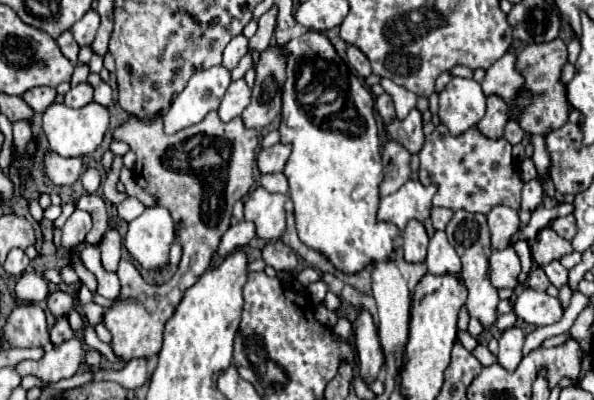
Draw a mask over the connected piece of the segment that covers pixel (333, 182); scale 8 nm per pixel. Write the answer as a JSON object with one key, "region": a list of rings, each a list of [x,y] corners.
{"region":[[[306,32],[292,38],[286,46],[290,56],[286,70],[288,78],[282,94],[280,140],[292,144],[292,154],[284,166],[284,174],[290,184],[298,236],[308,248],[326,256],[336,270],[358,274],[368,264],[390,260],[394,254],[394,240],[400,236],[396,224],[376,218],[380,204],[378,186],[384,180],[384,168],[380,160],[374,98],[358,80],[356,72],[336,54],[334,46],[324,34]]]}

